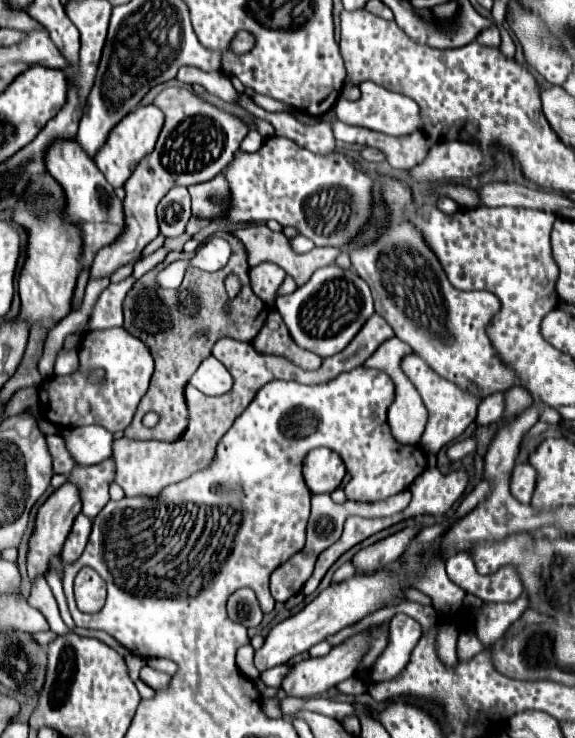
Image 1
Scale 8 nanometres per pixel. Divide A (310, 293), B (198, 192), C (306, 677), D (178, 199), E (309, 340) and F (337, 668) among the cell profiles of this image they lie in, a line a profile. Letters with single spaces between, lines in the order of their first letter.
A E
B
C F
D

